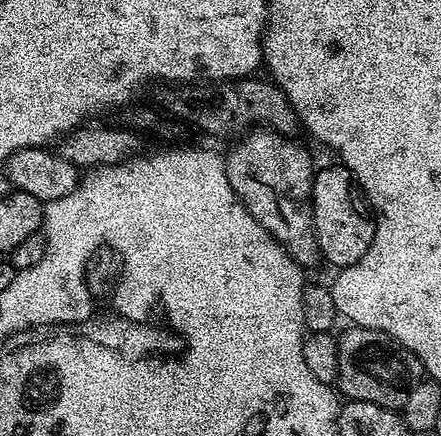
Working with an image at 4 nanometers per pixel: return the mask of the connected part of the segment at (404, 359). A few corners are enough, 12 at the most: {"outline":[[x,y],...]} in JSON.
{"outline":[[378,329],[338,337],[336,389],[401,410],[420,359]]}

